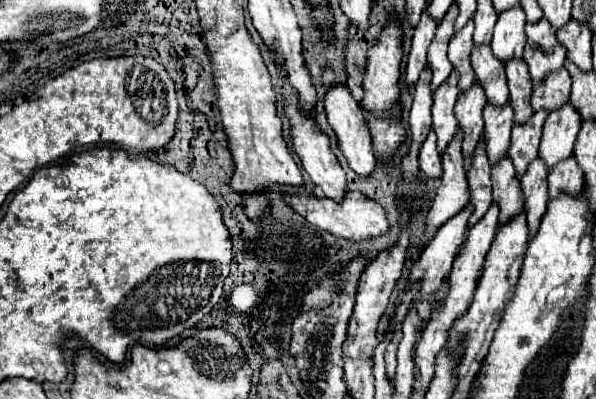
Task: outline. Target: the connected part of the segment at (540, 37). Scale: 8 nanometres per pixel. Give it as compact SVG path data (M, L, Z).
M541 18L537 24L527 24L527 44L523 52L523 60L527 62L529 76L533 88L541 86L545 76L551 72L557 72L563 68L565 62L565 48L557 44L553 28L549 28L549 22Z

